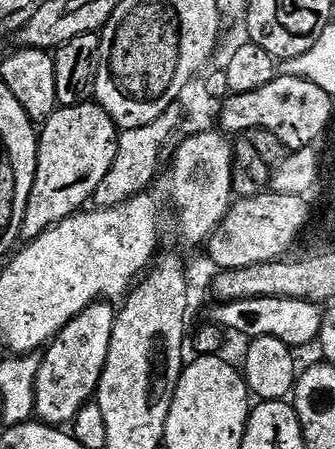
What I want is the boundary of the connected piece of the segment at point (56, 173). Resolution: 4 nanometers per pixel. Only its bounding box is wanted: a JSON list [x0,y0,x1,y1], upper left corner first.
[23,103,119,242]

